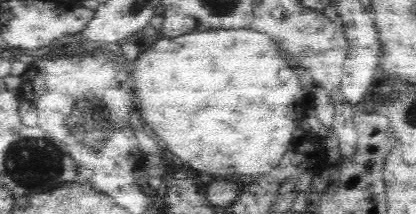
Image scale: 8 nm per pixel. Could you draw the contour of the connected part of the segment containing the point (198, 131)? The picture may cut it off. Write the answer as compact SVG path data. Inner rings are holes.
M215 29L208 31L186 33L180 37L163 37L157 39L149 49L139 53L138 58L130 65L131 84L134 92L135 107L141 116L141 123L154 129L154 133L164 141L168 151L172 151L182 163L186 163L198 173L208 175L256 175L256 177L270 173L282 161L284 153L294 141L294 131L299 127L307 107L302 101L306 95L302 92L297 70L292 68L282 57L280 48L267 34L248 29Z

